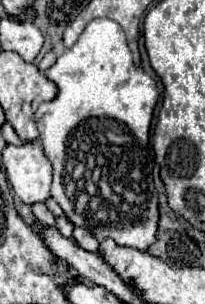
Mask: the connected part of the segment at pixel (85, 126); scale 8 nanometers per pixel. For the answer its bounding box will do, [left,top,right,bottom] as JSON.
[36,19,158,251]

